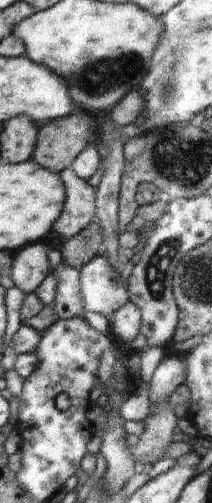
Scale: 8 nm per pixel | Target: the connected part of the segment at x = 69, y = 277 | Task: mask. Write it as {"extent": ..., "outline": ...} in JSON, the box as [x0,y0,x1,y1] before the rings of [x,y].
{"extent":[48,250,84,319],"outline":[[[61,250],[48,251],[51,272],[56,275],[56,297],[52,304],[59,319],[80,317],[84,313],[84,303],[80,295],[80,273],[77,268],[67,266],[62,259]]]}

